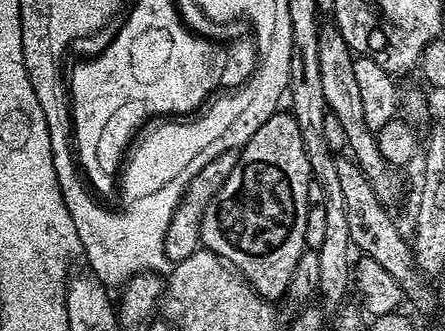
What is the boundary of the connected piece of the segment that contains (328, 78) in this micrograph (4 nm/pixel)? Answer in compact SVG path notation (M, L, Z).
M334 27L320 28L317 52L321 63L321 88L325 90L325 103L328 110L337 115L341 128L345 131L350 156L372 185L379 201L390 203L389 201L397 200L403 185L395 174L398 173L396 166L389 164L381 155L381 147L377 147L376 130L371 129L369 123L365 123L365 106L361 104L361 87L357 87L353 54L345 43L341 31Z

